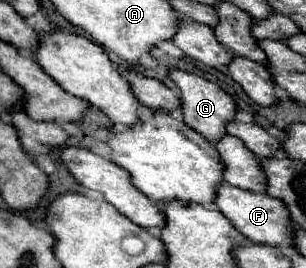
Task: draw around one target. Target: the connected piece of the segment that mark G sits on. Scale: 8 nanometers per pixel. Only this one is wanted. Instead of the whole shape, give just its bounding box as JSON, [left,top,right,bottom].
[168,68,236,142]

